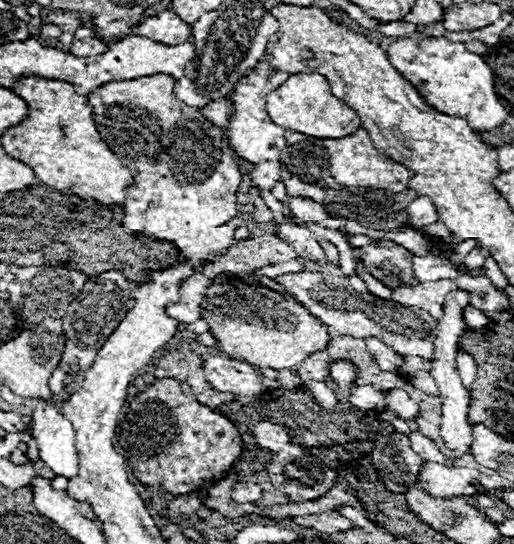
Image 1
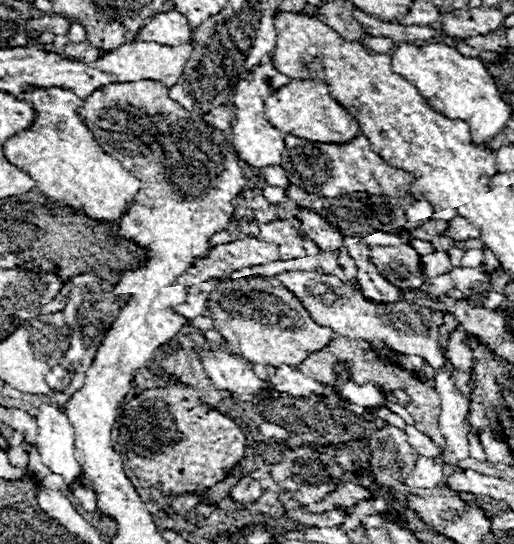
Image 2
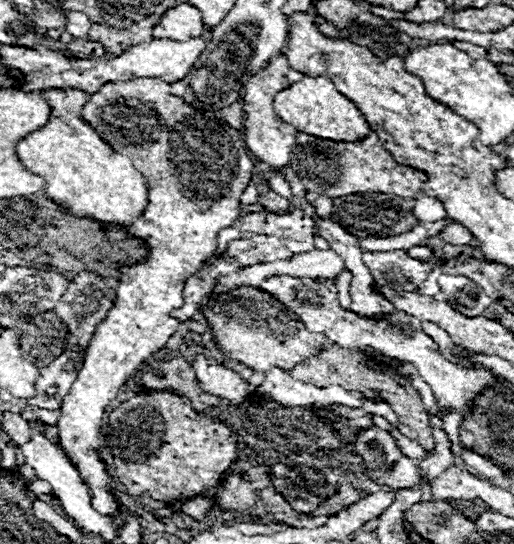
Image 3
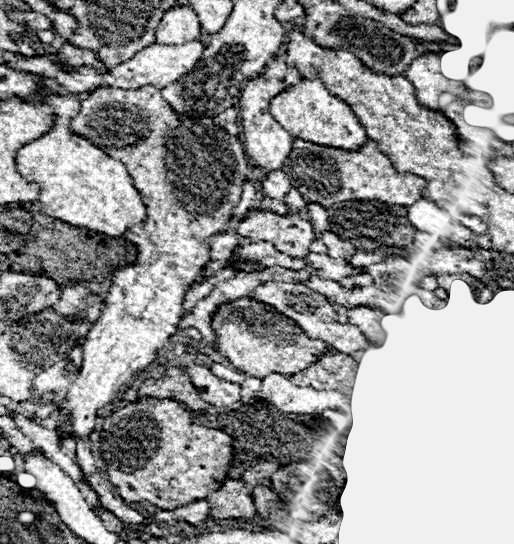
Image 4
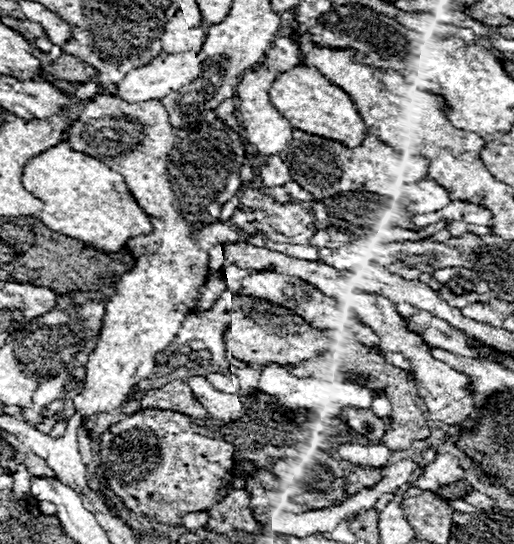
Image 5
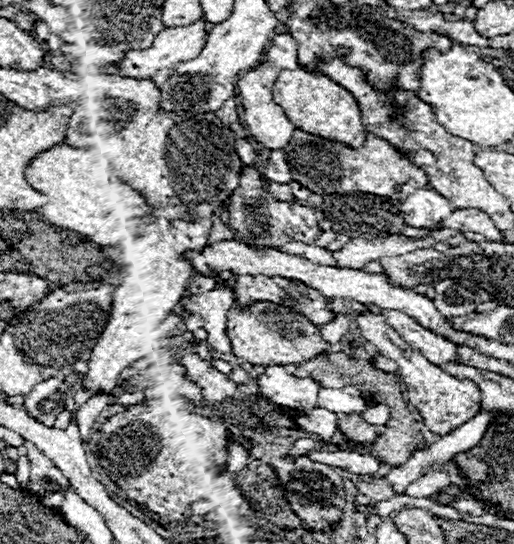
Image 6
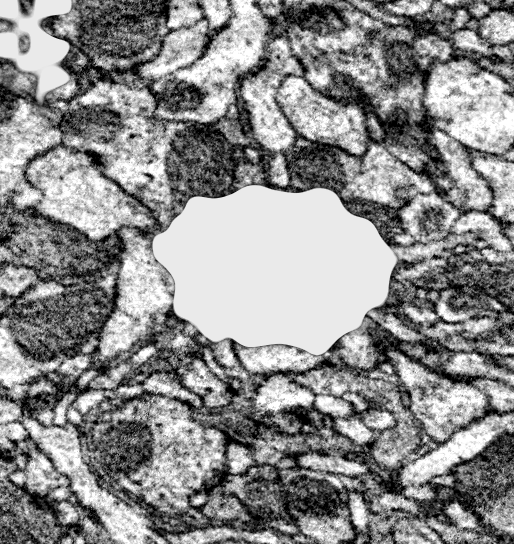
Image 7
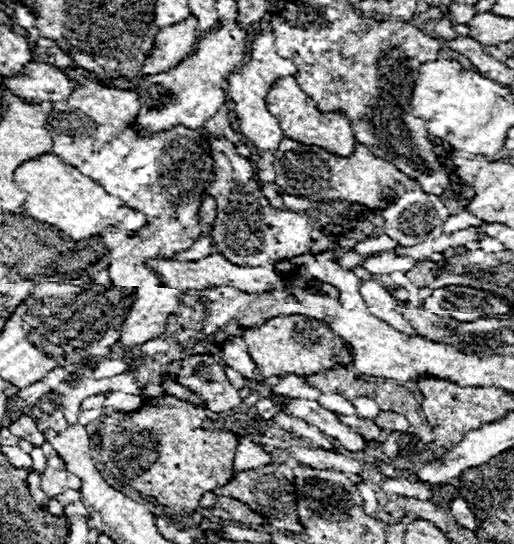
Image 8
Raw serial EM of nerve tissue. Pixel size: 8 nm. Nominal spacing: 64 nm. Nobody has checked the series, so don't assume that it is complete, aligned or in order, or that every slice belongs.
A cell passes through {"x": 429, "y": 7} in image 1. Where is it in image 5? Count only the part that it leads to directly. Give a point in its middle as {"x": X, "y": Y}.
{"x": 424, "y": 0}

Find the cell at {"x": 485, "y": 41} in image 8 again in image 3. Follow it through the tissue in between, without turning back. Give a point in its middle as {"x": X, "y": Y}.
{"x": 493, "y": 18}

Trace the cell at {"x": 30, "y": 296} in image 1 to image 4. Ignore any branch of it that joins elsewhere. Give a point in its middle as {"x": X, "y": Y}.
{"x": 15, "y": 296}

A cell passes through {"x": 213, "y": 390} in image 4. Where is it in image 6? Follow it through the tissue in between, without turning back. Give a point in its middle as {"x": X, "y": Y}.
{"x": 217, "y": 387}

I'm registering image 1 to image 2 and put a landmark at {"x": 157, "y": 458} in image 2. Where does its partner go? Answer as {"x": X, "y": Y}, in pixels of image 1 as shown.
{"x": 157, "y": 461}

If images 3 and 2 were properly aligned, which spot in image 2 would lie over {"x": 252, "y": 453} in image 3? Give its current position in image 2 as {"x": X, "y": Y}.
{"x": 262, "y": 450}

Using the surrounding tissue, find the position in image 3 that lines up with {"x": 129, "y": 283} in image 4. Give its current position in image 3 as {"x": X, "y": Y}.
{"x": 132, "y": 278}

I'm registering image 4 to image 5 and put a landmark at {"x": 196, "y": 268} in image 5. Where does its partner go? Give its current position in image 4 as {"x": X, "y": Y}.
{"x": 193, "y": 258}

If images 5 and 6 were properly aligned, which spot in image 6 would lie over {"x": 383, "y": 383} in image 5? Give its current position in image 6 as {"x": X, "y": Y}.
{"x": 381, "y": 392}

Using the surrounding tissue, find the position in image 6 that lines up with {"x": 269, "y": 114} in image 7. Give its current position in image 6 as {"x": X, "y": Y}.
{"x": 267, "y": 108}

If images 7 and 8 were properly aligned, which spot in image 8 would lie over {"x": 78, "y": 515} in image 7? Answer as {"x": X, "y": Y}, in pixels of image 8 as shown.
{"x": 90, "y": 515}

